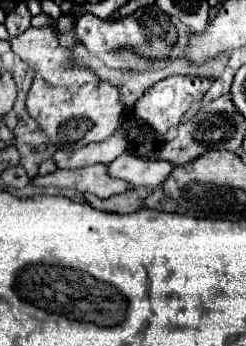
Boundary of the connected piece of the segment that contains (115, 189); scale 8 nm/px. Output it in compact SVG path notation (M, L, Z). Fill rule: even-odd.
M90 165L74 171L54 171L44 177L36 177L32 181L34 187L66 187L76 189L80 193L92 193L98 197L110 197L124 193L130 185L120 179L112 179L106 173L104 165Z

